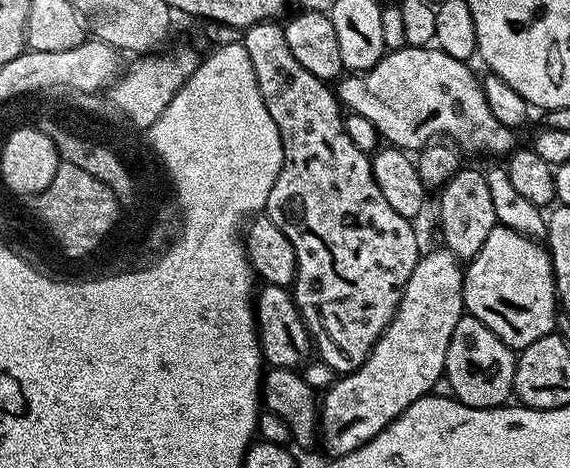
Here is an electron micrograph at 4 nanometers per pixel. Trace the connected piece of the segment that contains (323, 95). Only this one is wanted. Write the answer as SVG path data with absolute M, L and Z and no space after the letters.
M277 20L261 21L245 30L241 37L241 48L245 49L246 56L252 59L252 71L256 71L256 87L260 91L260 99L264 99L264 107L268 107L268 115L272 115L272 123L276 123L276 131L280 131L282 140L280 175L276 175L276 183L272 183L272 191L268 191L264 213L265 216L272 219L272 223L276 223L276 227L280 227L280 231L284 231L284 235L288 235L288 243L292 243L292 251L296 251L296 275L292 292L296 307L302 316L302 322L305 323L306 330L310 332L313 348L320 360L328 363L328 367L334 370L335 374L345 375L351 373L353 369L361 367L364 359L368 359L372 347L396 315L402 292L408 283L408 275L412 275L420 256L418 237L414 234L413 227L410 226L413 224L404 215L396 215L396 211L392 211L392 206L385 201L380 187L376 187L376 179L372 175L370 166L371 158L364 151L360 151L360 147L356 147L356 143L352 143L352 139L346 134L344 109L335 90L327 82L316 79L316 75L312 75L312 71L304 71L304 67L300 67L300 63L296 63L296 55L292 55L292 51L288 51L288 43L284 39L282 25Z

